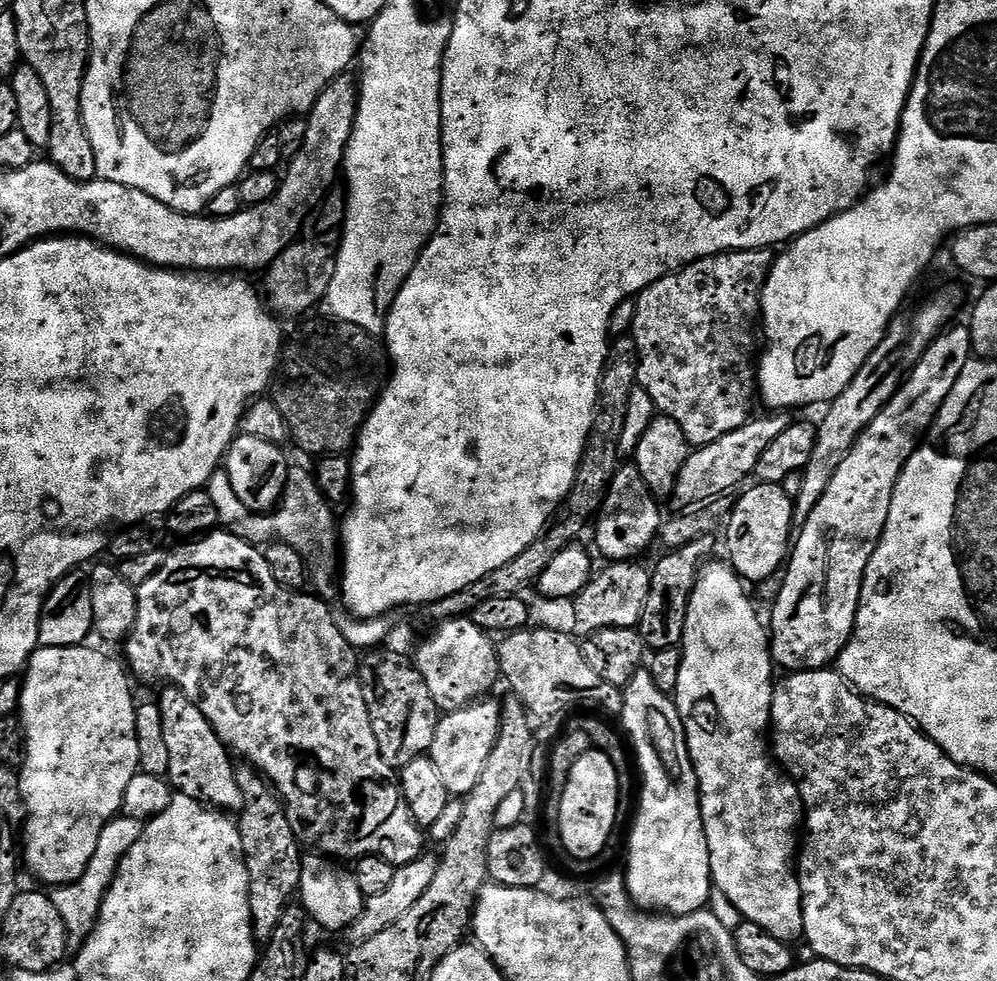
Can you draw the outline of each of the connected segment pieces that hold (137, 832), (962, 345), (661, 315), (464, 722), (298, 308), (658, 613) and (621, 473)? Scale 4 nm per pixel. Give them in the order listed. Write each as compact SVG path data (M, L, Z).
M123 814L113 816L112 821L98 834L98 847L94 850L94 858L82 870L82 878L69 884L61 884L51 889L50 895L58 914L62 914L62 922L68 931L69 949L79 949L88 937L93 924L96 922L96 913L100 910L100 903L108 893L109 883L116 871L121 856L128 851L129 846L144 832L145 821Z
M956 327L945 330L926 350L926 354L922 354L894 398L890 398L878 418L874 418L874 422L870 422L868 429L856 439L856 445L850 454L846 454L842 466L834 470L834 478L830 486L826 486L826 494L822 494L818 506L814 506L814 514L810 514L810 518L799 529L782 572L784 581L780 584L776 605L772 608L772 624L770 620L770 647L777 669L785 668L783 671L788 674L819 672L835 665L850 642L856 625L866 566L886 530L894 486L904 464L916 451L925 433L936 423L936 415L940 412L942 402L946 402L950 390L954 390L958 374L962 374L962 370L966 370L966 362L973 359L971 331L967 327Z
M751 248L745 252L722 252L718 256L708 256L704 260L695 260L685 268L672 272L666 278L654 282L649 288L640 291L635 297L636 313L630 333L638 346L640 365L636 375L636 383L645 388L647 394L653 398L657 413L662 416L669 416L678 426L682 426L682 434L686 434L689 445L692 448L701 448L710 442L718 442L722 434L730 434L730 430L738 430L738 426L747 424L753 415L752 403L758 400L758 348L752 345L752 327L757 327L760 316L760 299L764 293L764 283L768 281L768 275L772 269L774 256L771 251Z
M492 699L477 700L475 704L467 704L465 708L443 713L438 722L438 730L434 730L430 759L434 762L449 797L466 797L470 790L474 790L474 786L478 786L486 758L490 758L490 750L494 750L494 742L498 742L502 704L499 699Z
M322 232L311 238L313 240L297 239L274 263L268 265L263 291L273 313L304 312L327 297L330 278L334 278L334 266L340 253L341 233Z
M704 536L684 544L680 548L669 551L657 562L656 568L651 569L652 581L650 594L646 598L646 610L642 610L642 618L638 631L645 645L652 652L675 648L683 645L686 630L686 612L690 606L690 596L696 585L697 571L704 567L712 552L712 536Z
M624 464L617 469L595 521L596 546L607 561L633 561L640 558L652 543L657 543L662 523L660 504L661 501L652 495L634 464Z

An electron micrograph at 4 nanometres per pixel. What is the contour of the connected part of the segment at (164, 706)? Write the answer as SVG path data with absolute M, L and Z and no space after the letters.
M164 686L160 690L158 703L162 716L162 731L164 731L166 747L170 757L170 766L166 777L169 785L179 795L194 798L199 804L206 804L217 810L239 809L240 791L236 785L237 765L232 764L232 760L234 761L233 753L220 741L214 726L210 726L206 714L202 714L202 710L198 710L198 706L194 702L190 702L190 698L186 698L186 694L182 689Z

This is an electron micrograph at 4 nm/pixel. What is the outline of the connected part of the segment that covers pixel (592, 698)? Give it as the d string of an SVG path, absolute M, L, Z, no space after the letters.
M529 626L522 632L509 632L499 641L500 675L524 707L537 721L552 720L575 708L601 708L604 712L624 711L623 691L601 678L586 662L584 649L564 632Z

